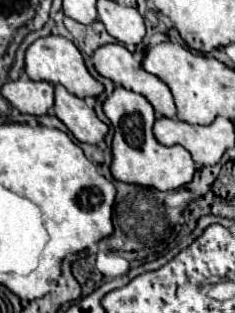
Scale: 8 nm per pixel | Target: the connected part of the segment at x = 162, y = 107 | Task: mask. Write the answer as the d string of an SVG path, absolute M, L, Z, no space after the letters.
M105 44L105 46L97 48L97 52L93 54L93 66L101 76L113 80L115 84L119 84L119 86L123 86L123 88L127 88L131 92L137 92L137 94L145 96L151 102L151 106L155 108L157 116L165 116L165 118L175 116L175 102L173 102L173 94L167 88L167 84L161 82L157 76L145 72L141 62L137 62L133 58L133 54L123 44Z

